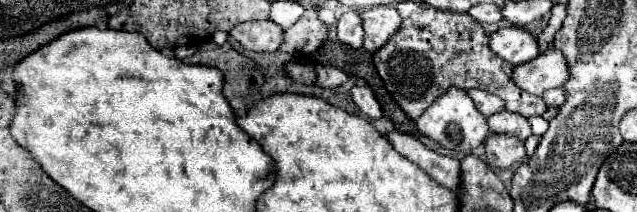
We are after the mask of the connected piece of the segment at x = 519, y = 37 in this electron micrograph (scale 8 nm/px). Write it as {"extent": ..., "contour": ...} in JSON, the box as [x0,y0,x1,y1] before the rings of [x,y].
{"extent":[490,25,540,67],"contour":[[[516,25],[500,27],[496,33],[492,33],[490,47],[498,57],[502,57],[512,67],[532,61],[540,53],[536,37],[530,31]]]}

